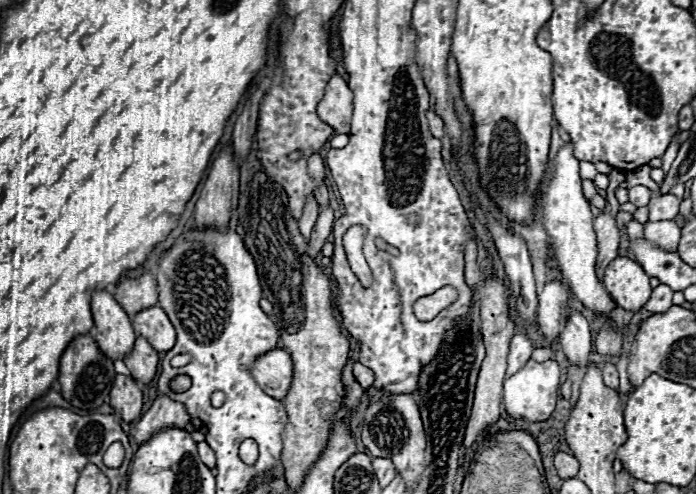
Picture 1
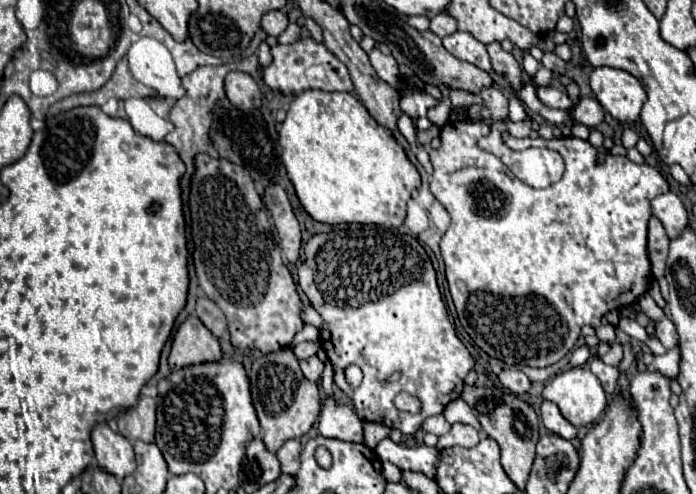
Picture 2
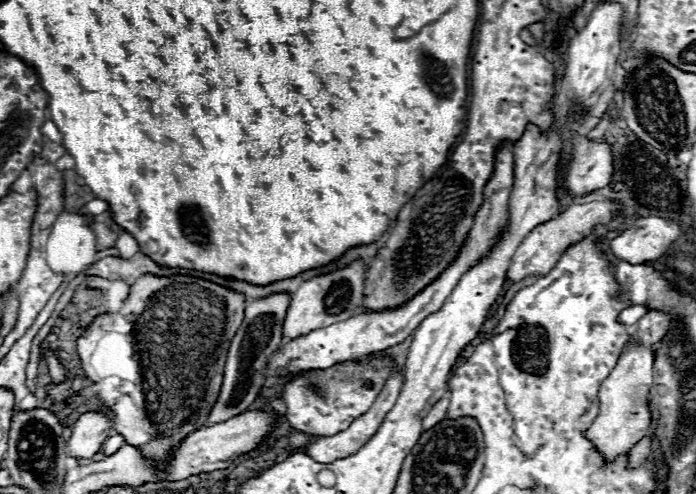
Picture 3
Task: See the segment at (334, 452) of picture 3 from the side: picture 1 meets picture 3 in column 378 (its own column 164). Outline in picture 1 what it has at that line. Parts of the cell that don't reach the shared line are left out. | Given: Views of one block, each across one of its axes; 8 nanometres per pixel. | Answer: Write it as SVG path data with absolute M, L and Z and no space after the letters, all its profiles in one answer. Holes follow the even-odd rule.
M160 394L154 400L154 404L150 406L150 410L136 422L134 440L138 444L144 444L160 428L166 428L166 426L186 428L188 422L190 422L190 416L188 416L184 404L168 398L166 394Z

